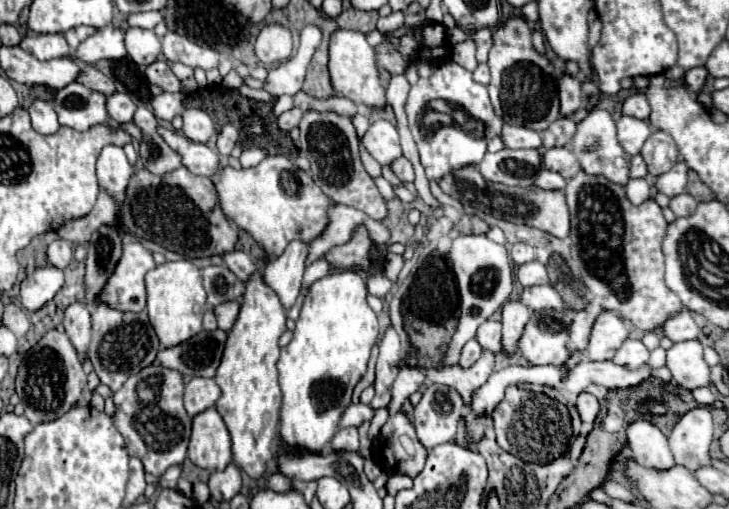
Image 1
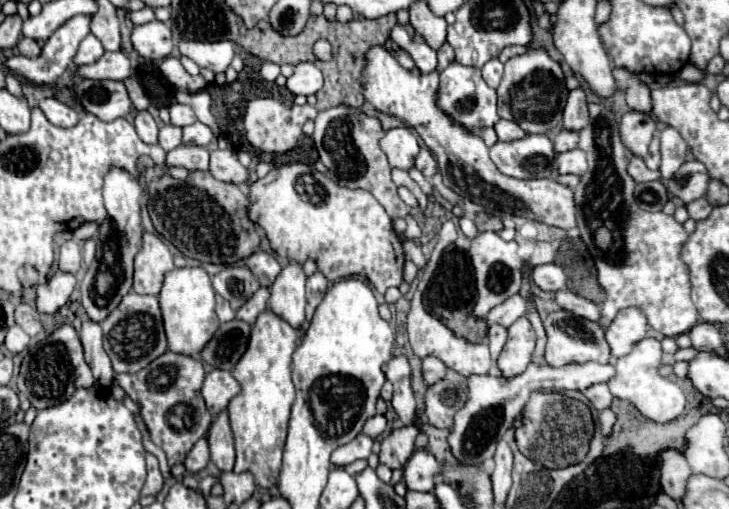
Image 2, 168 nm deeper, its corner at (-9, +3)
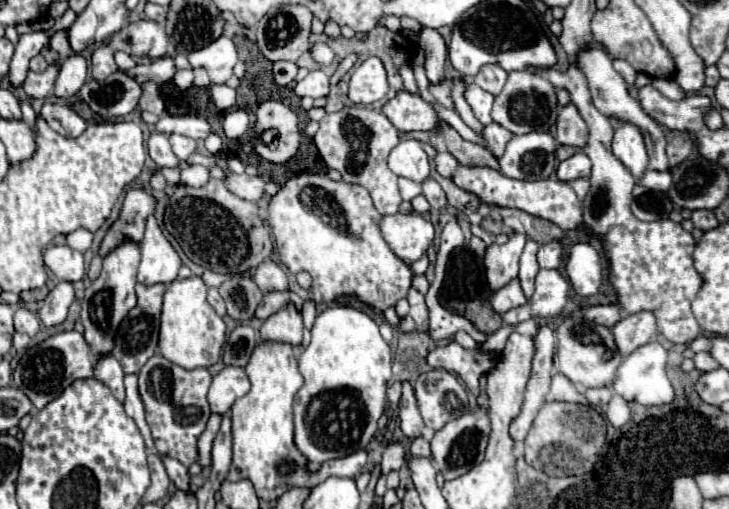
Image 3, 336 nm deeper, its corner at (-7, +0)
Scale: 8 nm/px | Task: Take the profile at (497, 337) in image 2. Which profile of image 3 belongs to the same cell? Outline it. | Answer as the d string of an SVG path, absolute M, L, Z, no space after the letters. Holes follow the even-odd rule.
M540 269L540 273L536 275L536 291L528 301L528 309L526 305L516 307L506 315L502 315L502 319L506 325L510 325L526 319L536 319L536 317L546 317L546 319L556 317L566 307L568 291L570 285L558 271Z

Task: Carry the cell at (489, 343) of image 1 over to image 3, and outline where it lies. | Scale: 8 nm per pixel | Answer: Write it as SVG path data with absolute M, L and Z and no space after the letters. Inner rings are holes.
M512 279L506 287L498 289L494 293L494 297L492 297L492 307L500 315L506 313L506 311L510 311L510 309L514 309L514 307L520 307L524 303L526 303L526 295L524 295L518 279Z

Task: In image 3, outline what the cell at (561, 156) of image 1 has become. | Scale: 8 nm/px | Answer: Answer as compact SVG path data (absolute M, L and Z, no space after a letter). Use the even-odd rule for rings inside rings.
M578 151L576 155L568 157L566 161L558 165L556 175L560 181L574 181L580 177L590 177L590 159L582 151Z

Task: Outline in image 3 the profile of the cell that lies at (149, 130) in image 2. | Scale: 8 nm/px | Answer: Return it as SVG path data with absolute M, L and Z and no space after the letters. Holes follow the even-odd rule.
M152 133L150 139L148 139L148 151L150 151L150 157L156 161L158 167L178 167L180 165L180 159L172 153L170 149L170 143L168 143L168 137L162 135L162 133Z

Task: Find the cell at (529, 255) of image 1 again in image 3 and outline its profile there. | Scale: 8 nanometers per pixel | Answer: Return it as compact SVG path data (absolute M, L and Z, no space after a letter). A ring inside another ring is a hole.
M550 241L550 243L544 243L544 245L540 247L540 251L538 251L538 263L540 263L540 267L546 267L546 269L558 269L562 253L564 253L562 241Z

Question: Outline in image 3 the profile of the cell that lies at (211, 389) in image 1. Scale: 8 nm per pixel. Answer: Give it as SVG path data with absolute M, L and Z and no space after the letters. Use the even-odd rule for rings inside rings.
M224 367L212 381L208 391L208 403L212 413L224 415L236 399L250 391L250 381L242 367Z

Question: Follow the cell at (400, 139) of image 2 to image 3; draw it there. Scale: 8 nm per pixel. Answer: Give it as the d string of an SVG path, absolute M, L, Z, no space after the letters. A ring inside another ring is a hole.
M406 139L396 145L390 153L388 165L398 177L406 177L416 183L424 183L430 177L428 155L422 149L422 143L414 139Z

